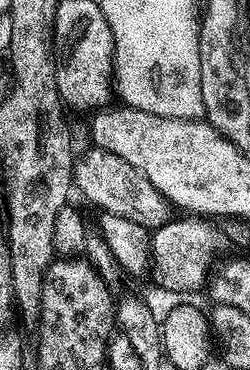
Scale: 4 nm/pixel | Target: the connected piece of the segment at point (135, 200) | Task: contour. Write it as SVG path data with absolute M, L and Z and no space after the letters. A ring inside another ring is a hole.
M87 147L83 154L80 152L74 158L74 186L81 189L88 206L96 205L96 210L121 215L121 219L133 219L133 223L141 223L141 227L145 227L148 231L160 229L169 220L169 213L167 213L169 202L161 195L161 191L157 191L157 187L153 187L153 183L149 183L149 179L145 179L145 175L141 175L141 171L129 167L129 163L125 163L125 159L104 149Z

